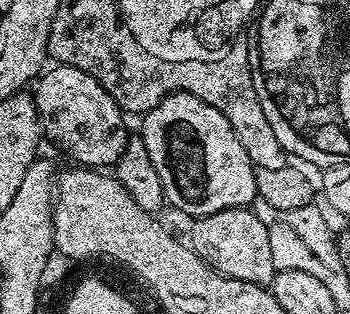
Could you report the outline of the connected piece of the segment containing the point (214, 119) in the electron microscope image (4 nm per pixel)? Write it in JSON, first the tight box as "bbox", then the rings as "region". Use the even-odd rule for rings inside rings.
{"bbox":[139,91,258,219],"region":[[[176,91],[169,93],[159,104],[140,118],[139,136],[147,143],[147,155],[151,155],[151,163],[155,163],[155,171],[159,171],[159,183],[163,183],[166,202],[174,205],[189,219],[215,215],[224,209],[249,207],[258,200],[255,187],[257,169],[253,160],[243,151],[243,143],[235,135],[220,111],[205,103],[191,93]]]}

